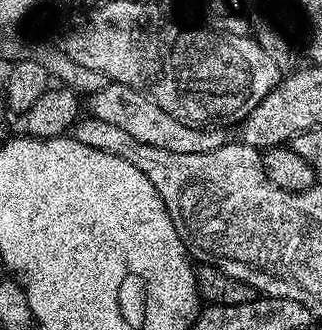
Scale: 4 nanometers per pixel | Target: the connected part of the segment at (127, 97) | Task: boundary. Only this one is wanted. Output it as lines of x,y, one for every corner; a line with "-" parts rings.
109,83
101,91
90,94
90,116
105,119
105,123
113,123
113,127
121,127
121,131
133,135
137,143
145,143
149,147
161,147
165,151
178,153
211,153
215,149
228,144
224,130
219,127
209,129
194,129
161,111
157,103
153,103
144,92
139,92
133,87
125,87

